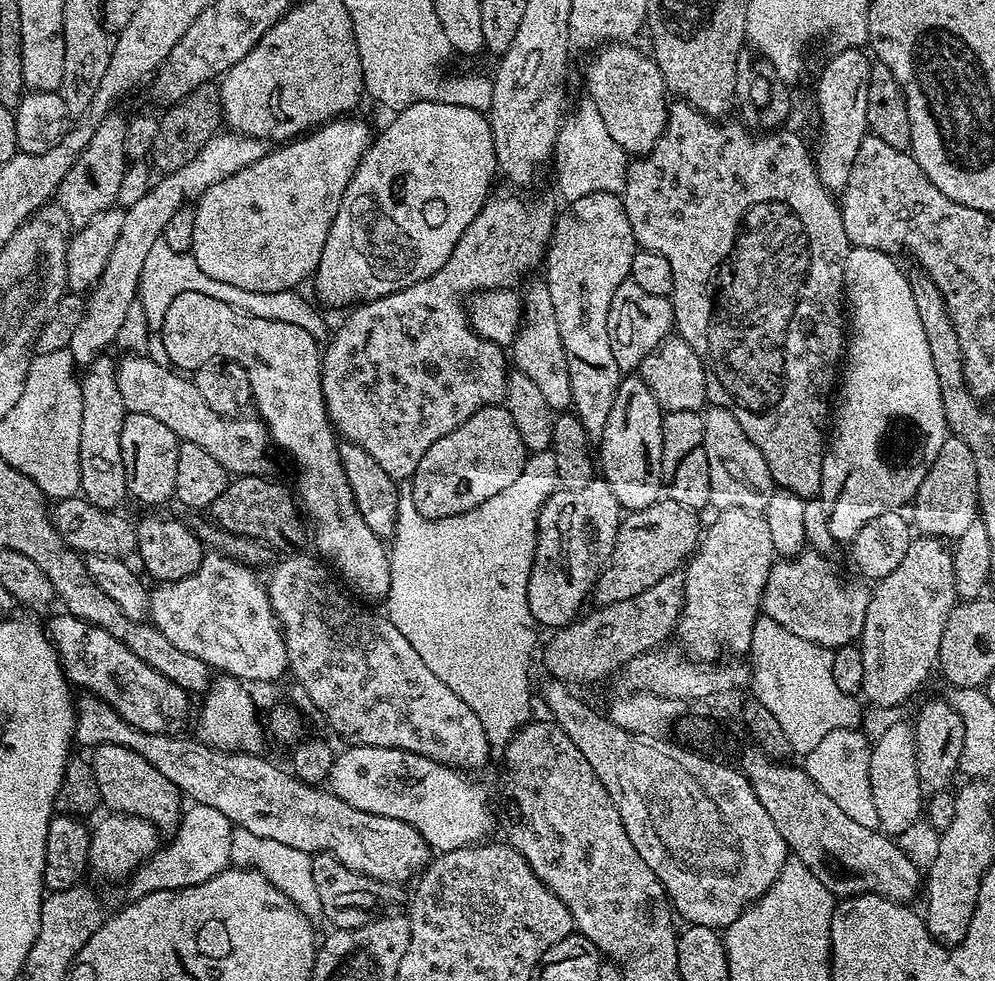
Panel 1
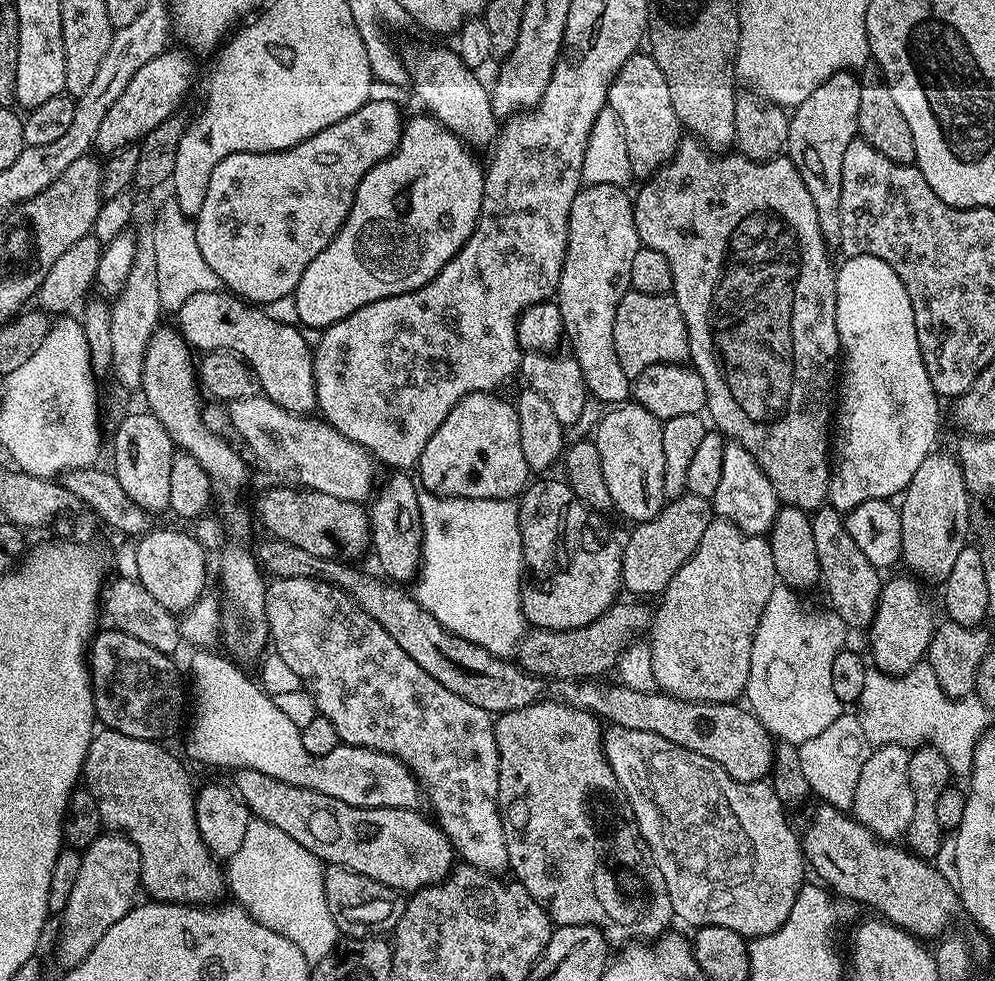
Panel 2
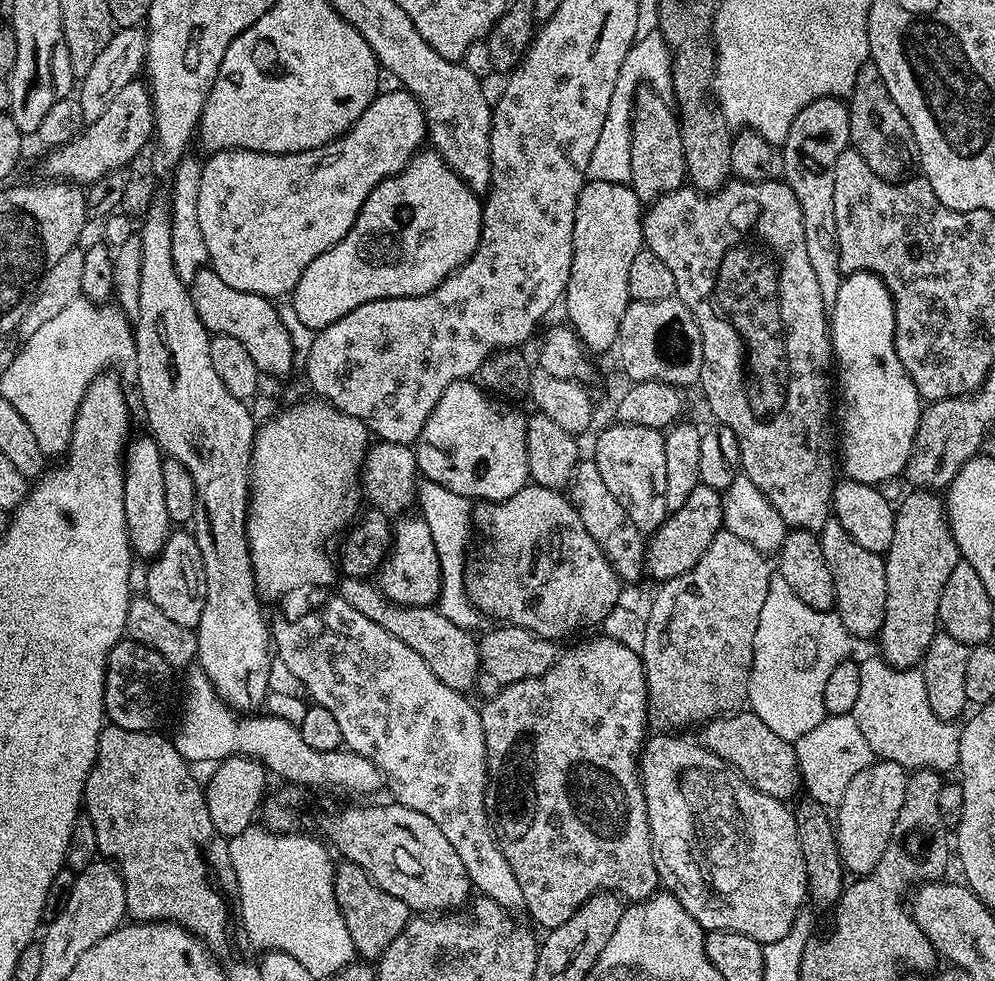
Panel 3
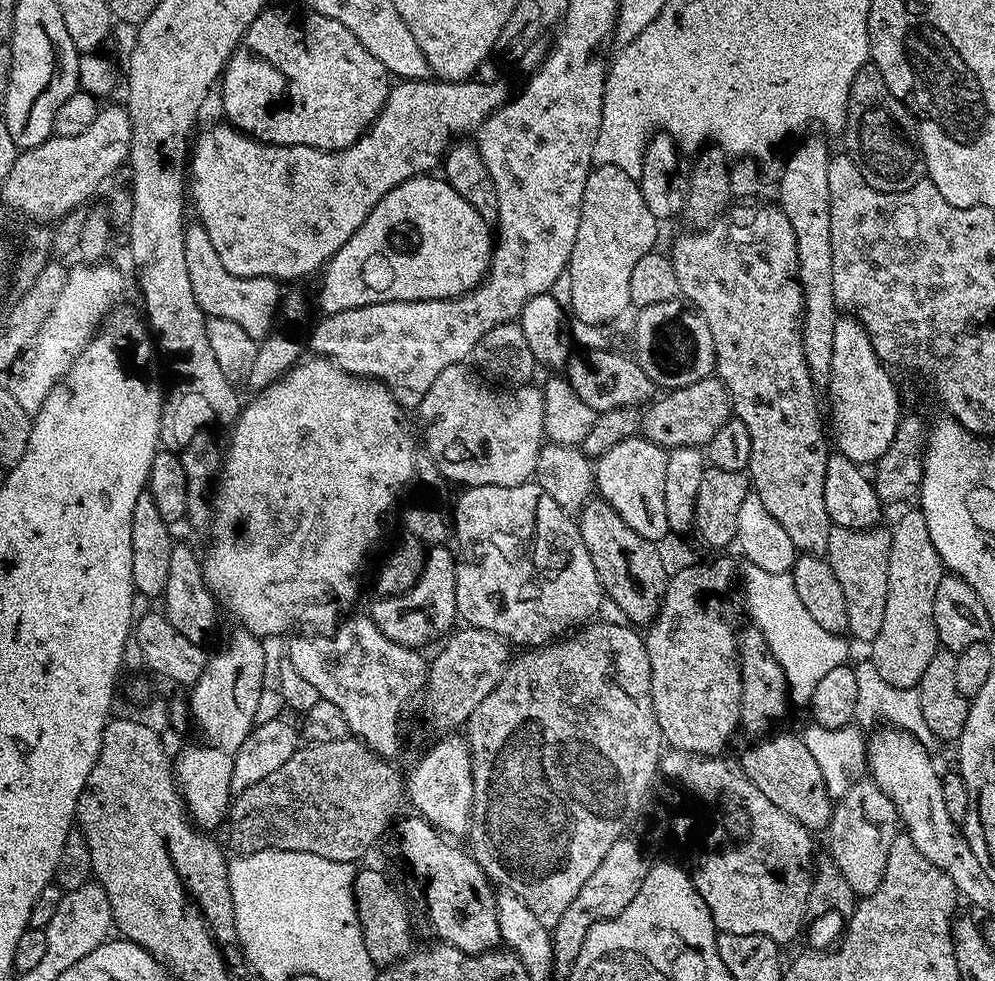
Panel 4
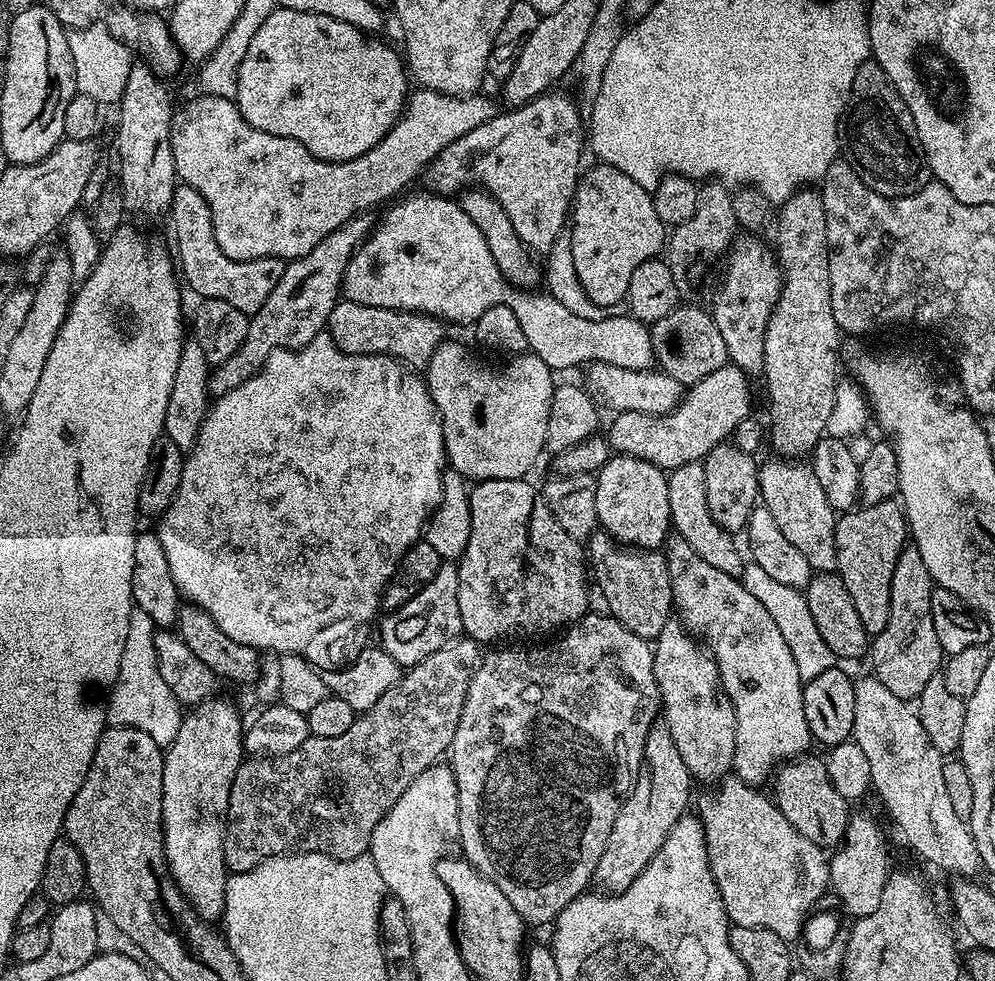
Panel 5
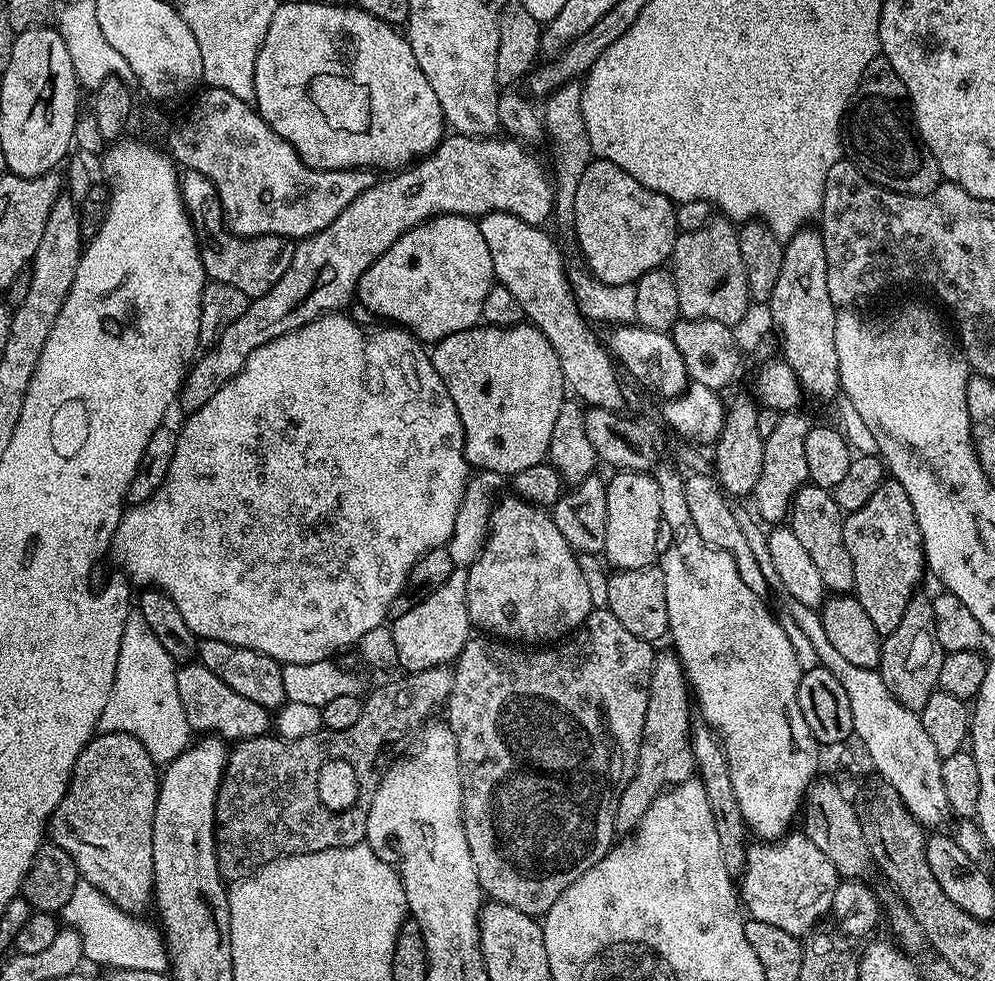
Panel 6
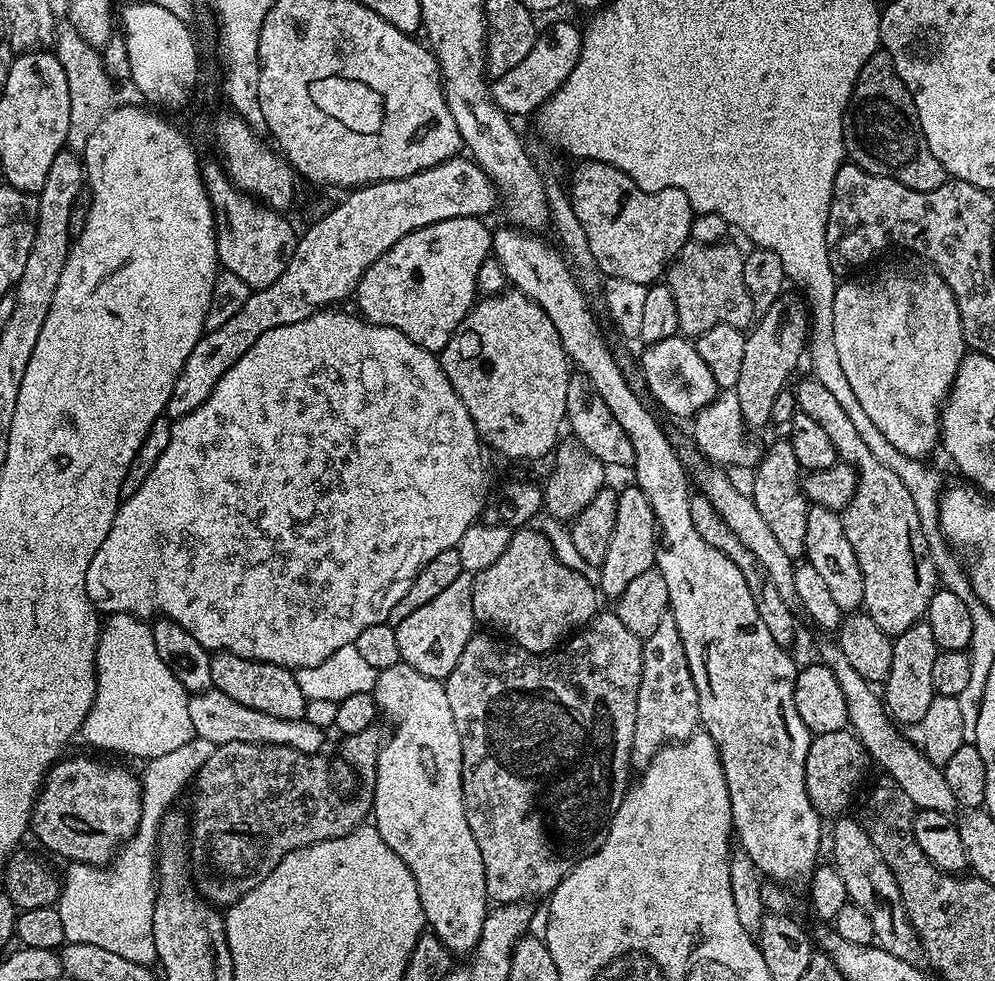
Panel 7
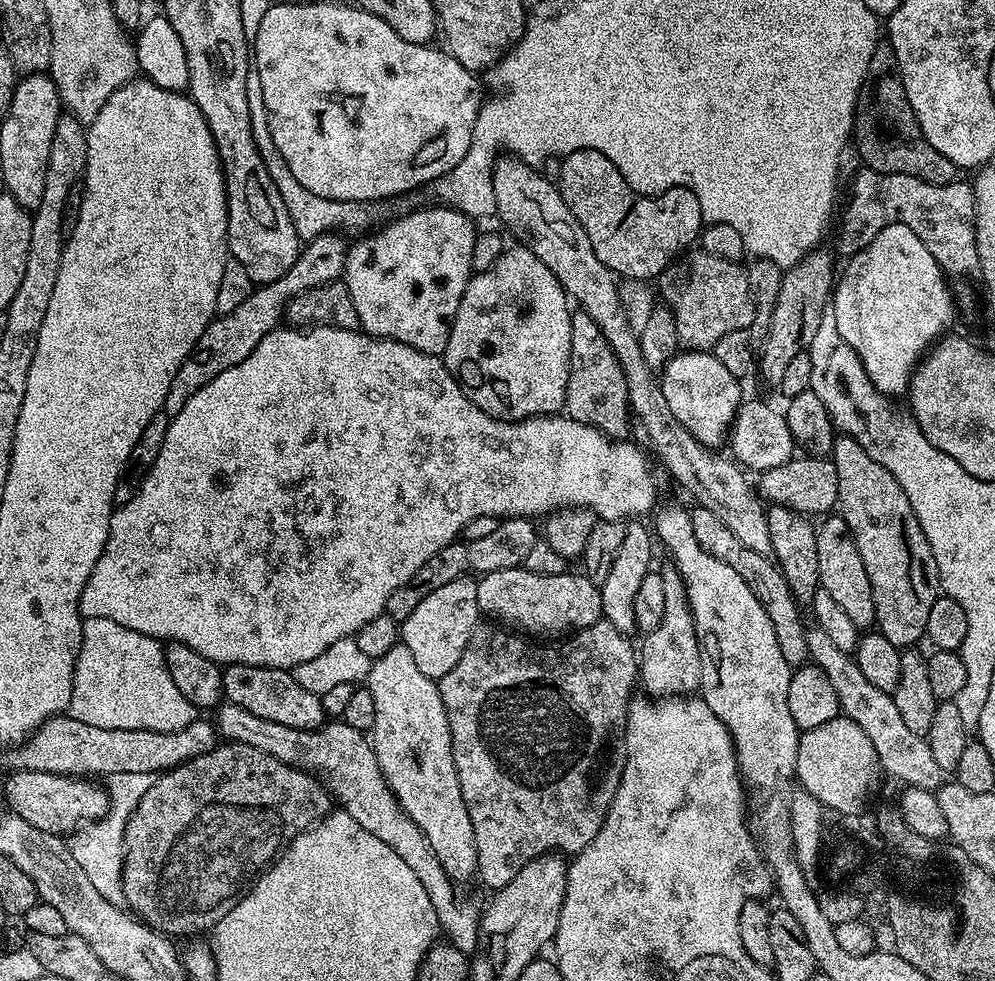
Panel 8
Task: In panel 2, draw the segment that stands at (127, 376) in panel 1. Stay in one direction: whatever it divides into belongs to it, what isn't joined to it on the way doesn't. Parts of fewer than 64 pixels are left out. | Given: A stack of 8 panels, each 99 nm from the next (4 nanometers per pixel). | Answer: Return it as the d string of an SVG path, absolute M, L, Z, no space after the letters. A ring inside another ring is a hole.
M263 394L247 396L244 400L233 400L227 405L227 408L228 424L236 431L237 438L244 443L245 449L243 448L243 451L251 457L254 464L254 459L256 459L257 466L265 468L270 475L281 476L284 479L281 481L284 482L299 482L303 487L312 489L313 492L330 494L334 498L342 498L343 500L364 502L373 495L374 485L377 483L377 461L371 453L362 446L358 446L358 442L346 438L323 419L308 420L312 418L286 410L282 406L278 406L278 402L274 402Z

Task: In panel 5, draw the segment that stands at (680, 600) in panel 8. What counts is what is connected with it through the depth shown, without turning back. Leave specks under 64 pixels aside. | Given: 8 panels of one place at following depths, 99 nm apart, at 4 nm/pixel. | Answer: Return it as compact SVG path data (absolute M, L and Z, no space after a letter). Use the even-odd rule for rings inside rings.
M663 722L653 724L648 731L644 760L640 764L632 793L618 810L618 818L614 818L614 826L610 826L610 838L606 838L606 846L602 850L602 858L598 858L594 880L604 887L601 889L605 893L625 892L634 878L646 870L672 827L685 815L687 808L684 807L688 804L692 787L692 775L686 762L682 762L682 754L678 754L678 746L674 746L668 725Z

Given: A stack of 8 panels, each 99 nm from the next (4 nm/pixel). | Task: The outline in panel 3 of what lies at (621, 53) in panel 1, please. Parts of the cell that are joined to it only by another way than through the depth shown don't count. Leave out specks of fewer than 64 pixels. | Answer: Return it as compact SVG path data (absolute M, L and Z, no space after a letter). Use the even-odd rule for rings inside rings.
M648 86L641 87L634 97L632 110L630 186L644 206L653 204L662 198L662 194L670 194L670 190L685 187L688 175L677 113L673 105L668 105L656 92L659 91Z

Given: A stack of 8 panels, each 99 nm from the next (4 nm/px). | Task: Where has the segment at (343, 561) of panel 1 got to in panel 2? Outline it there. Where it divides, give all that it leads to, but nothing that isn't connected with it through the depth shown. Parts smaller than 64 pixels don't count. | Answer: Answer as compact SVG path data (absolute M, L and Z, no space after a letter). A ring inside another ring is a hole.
M227 290L191 295L190 298L186 299L186 302L182 303L178 317L180 317L178 331L184 335L184 339L197 353L236 353L252 367L252 373L256 375L259 391L274 402L278 402L278 406L301 414L311 413L311 408L313 410L317 407L315 366L313 364L314 349L307 344L299 327L268 318L263 307L249 304L247 300L241 300L240 297L232 295Z

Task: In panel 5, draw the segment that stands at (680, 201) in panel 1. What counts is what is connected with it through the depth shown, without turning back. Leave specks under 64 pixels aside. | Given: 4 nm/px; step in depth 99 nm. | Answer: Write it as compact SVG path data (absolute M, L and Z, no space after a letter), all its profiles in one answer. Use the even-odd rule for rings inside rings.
M747 234L733 239L723 265L724 281L710 305L712 321L718 326L718 334L722 334L722 342L726 342L729 361L749 374L763 373L766 326L772 307L780 297L782 277L778 256L775 251L767 252L764 244L763 239ZM792 458L771 459L766 461L765 464L763 461L759 465L759 499L762 501L762 507L770 510L778 530L782 530L782 534L786 534L787 540L801 552L802 558L806 558L806 562L810 562L813 573L836 572L836 563L838 562L838 554L836 553L836 521L838 513L835 508L830 506L830 502L826 502L826 494L814 474L811 463L797 462Z

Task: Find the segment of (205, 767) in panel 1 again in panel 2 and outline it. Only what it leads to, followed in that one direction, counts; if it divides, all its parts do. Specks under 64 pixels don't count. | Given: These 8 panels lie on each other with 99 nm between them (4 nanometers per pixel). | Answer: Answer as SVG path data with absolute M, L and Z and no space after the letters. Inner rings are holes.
M249 768L239 769L235 776L234 791L255 819L270 822L270 826L278 826L282 834L290 834L298 846L306 846L306 850L310 850L310 854L317 856L325 865L337 864L348 868L366 878L374 878L374 882L382 882L401 894L411 894L428 884L437 884L448 877L454 867L452 843L438 823L419 816L416 808L346 806L346 802L338 802L338 798L278 782L278 778L270 778L270 774L258 774L258 770Z

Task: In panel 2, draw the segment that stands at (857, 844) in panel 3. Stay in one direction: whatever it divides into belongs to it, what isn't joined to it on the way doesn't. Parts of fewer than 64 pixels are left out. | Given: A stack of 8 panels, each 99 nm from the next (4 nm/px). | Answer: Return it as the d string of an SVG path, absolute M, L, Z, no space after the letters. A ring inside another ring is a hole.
M881 744L879 746L873 747L871 751L869 751L868 757L866 758L866 766L862 766L862 774L858 774L858 786L854 789L854 802L852 803L850 809L851 815L855 816L856 820L862 826L866 826L875 834L875 836L885 842L899 841L899 836L901 839L901 837L907 833L908 826L910 824L910 817L914 814L914 790L910 790L910 770L908 769L909 755L909 749L898 746L897 744Z

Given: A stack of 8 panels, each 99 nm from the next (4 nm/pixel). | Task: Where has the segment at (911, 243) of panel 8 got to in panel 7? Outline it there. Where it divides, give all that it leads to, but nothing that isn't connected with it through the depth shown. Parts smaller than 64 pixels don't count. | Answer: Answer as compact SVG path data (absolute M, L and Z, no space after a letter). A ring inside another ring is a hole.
M934 270L928 272L892 272L889 276L880 276L877 280L856 280L853 284L841 283L834 294L834 347L838 349L838 362L842 362L842 371L846 373L846 382L850 382L850 390L854 390L854 398L862 410L870 417L870 422L878 426L882 434L886 434L886 440L894 446L903 456L928 458L932 447L937 447L940 439L940 409L948 398L948 392L952 389L954 378L958 374L960 359L964 357L966 345L964 331L958 314L958 302L946 286L946 282Z

